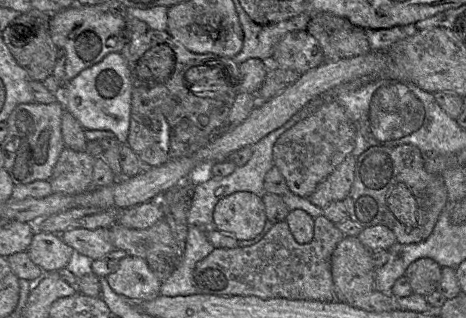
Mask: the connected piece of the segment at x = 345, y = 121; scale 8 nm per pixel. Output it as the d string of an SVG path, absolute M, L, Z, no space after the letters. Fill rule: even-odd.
M330 94L308 117L286 130L273 146L273 163L284 177L289 191L300 197L309 197L317 185L350 154L355 146L354 125L346 110Z

